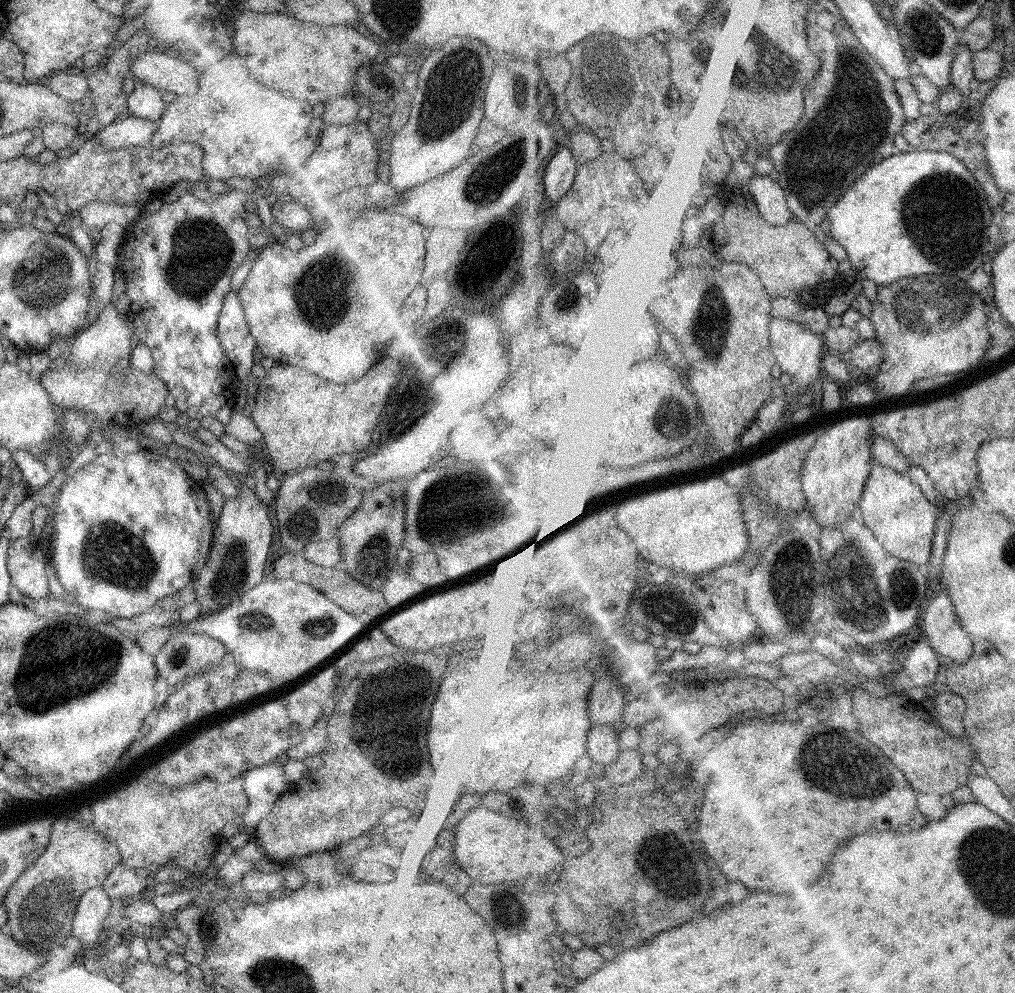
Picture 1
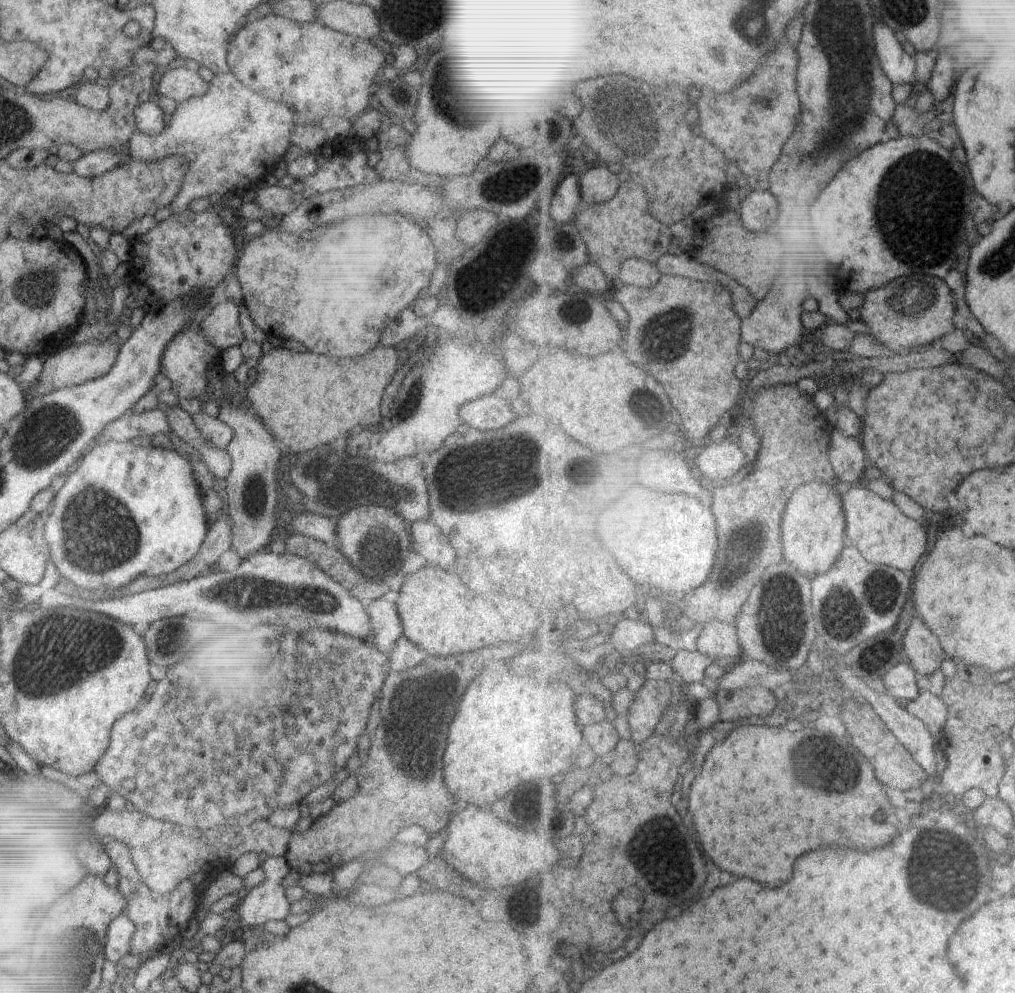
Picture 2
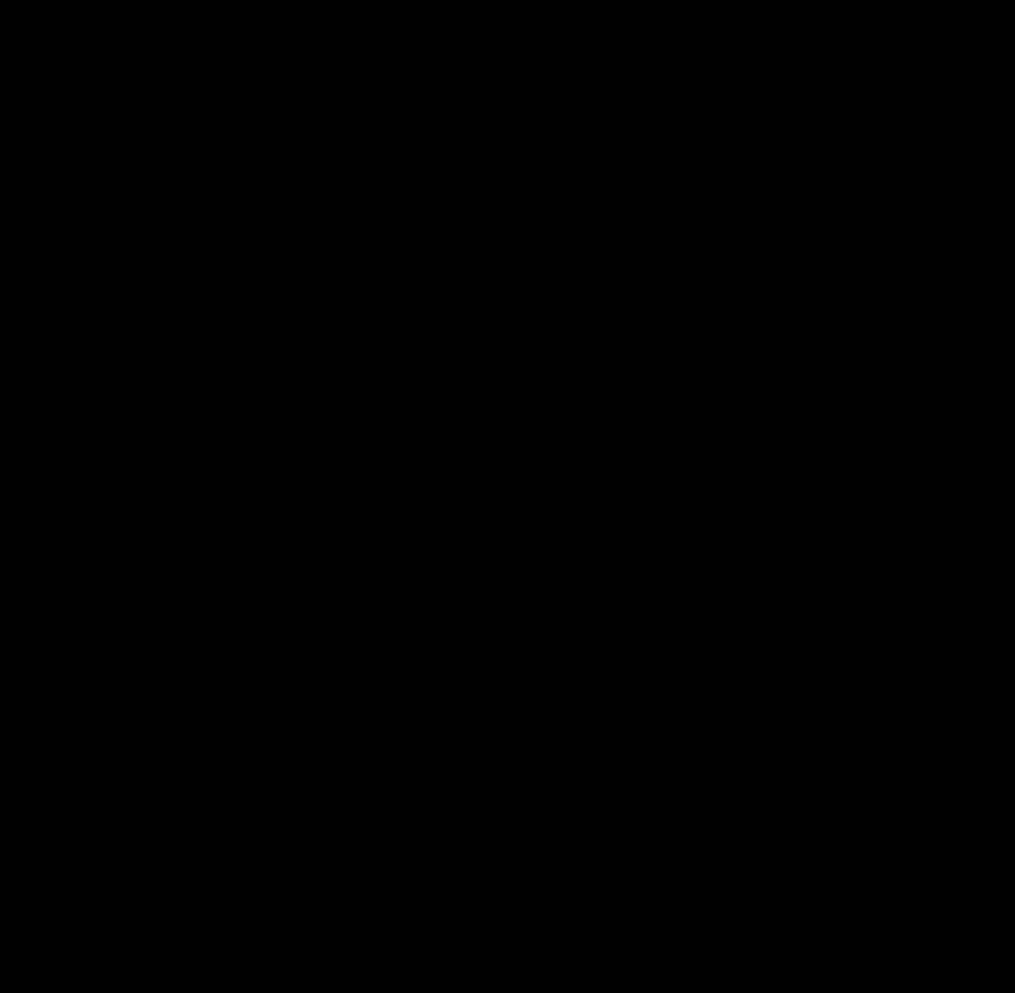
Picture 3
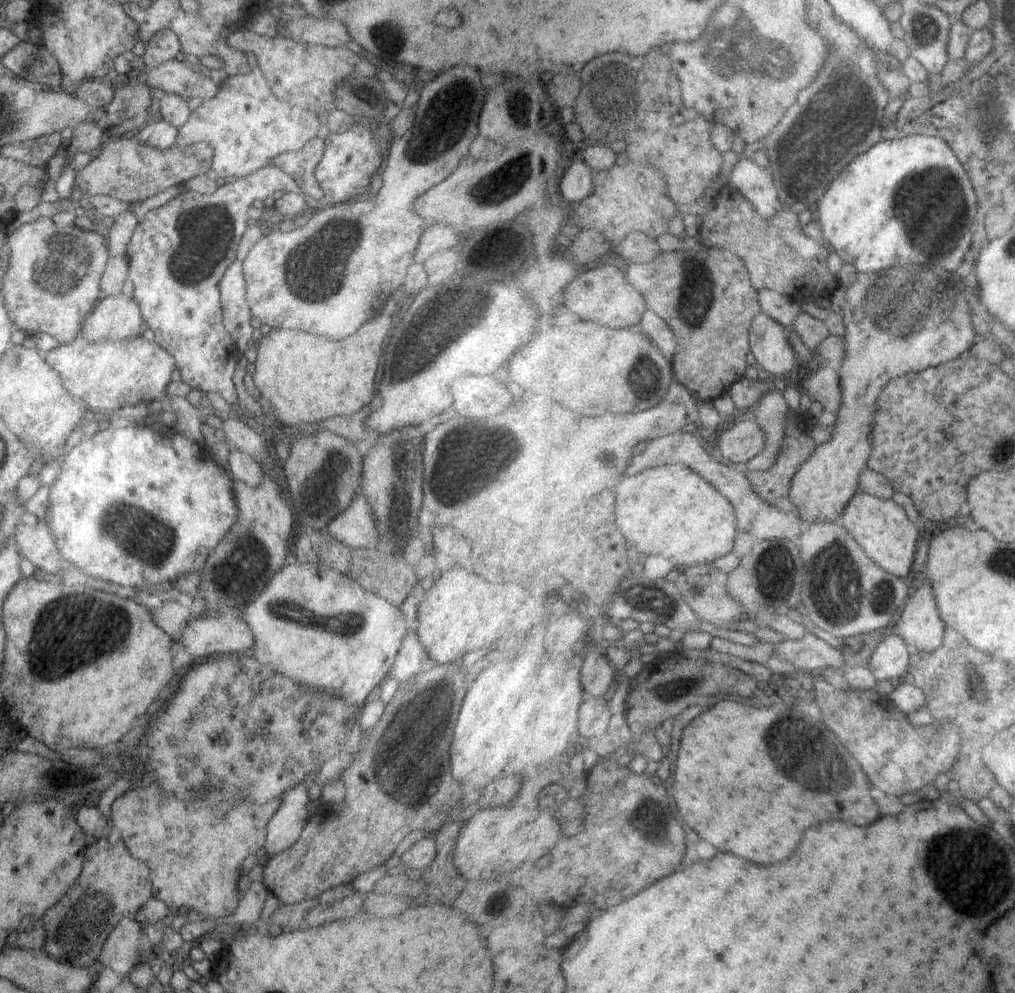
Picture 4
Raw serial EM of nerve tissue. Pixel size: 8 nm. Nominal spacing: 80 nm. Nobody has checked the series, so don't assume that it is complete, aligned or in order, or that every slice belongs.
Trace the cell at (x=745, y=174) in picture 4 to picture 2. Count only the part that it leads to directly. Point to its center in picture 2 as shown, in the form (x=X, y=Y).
(x=760, y=212)

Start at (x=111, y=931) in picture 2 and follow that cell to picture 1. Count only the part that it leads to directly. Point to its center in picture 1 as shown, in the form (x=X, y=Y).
(x=92, y=910)

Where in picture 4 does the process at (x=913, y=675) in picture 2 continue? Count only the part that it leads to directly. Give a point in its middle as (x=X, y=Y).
(x=892, y=661)

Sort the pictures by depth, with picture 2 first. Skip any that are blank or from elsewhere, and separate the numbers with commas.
2, 1, 4

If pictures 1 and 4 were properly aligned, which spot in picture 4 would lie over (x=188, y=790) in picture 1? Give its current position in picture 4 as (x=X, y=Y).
(x=212, y=824)

